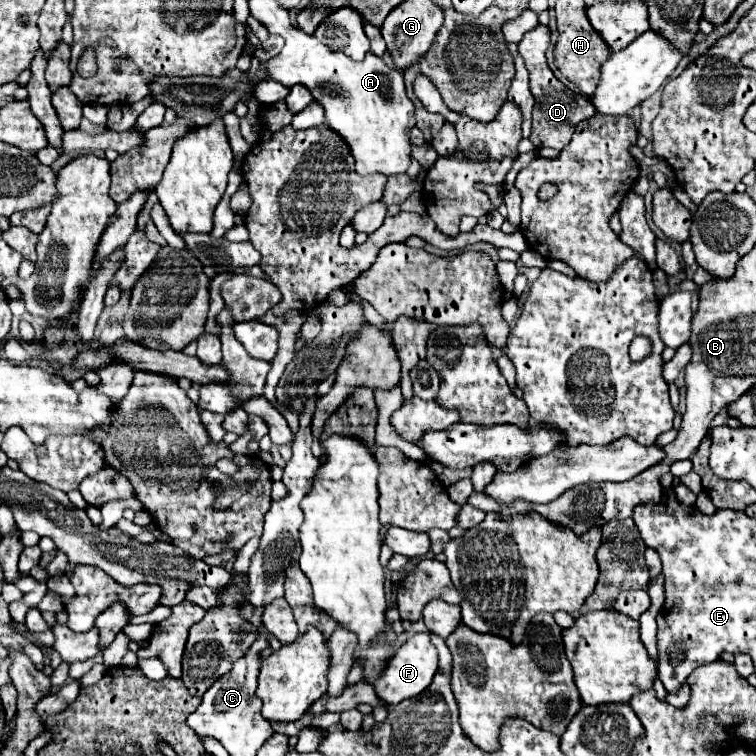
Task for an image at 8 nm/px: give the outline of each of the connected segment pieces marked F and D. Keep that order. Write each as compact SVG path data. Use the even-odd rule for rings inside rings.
M428 631L416 633L396 651L396 655L382 669L380 677L374 683L376 695L382 697L384 703L398 705L404 699L420 695L432 683L432 677L434 677L436 669L438 669L438 653L436 653L436 647L430 641L430 633Z
M538 25L536 29L528 31L522 41L518 43L518 51L526 63L526 69L530 73L530 91L536 99L534 103L534 113L532 113L532 135L530 135L530 141L534 143L536 149L540 147L552 147L552 149L564 149L568 143L570 143L570 137L574 133L574 127L584 121L584 119L590 119L596 115L596 109L594 105L570 91L568 87L564 87L556 77L554 73L550 71L548 63L546 63L546 57L544 57L544 51L548 49L550 45L550 29L546 25Z

